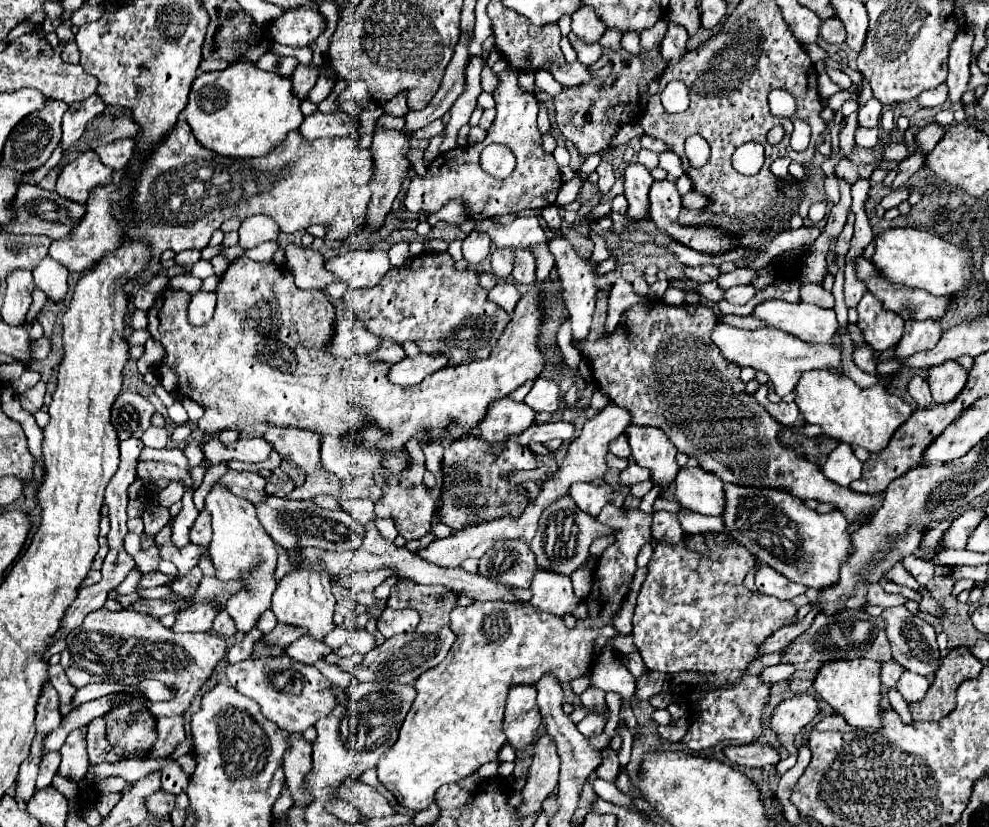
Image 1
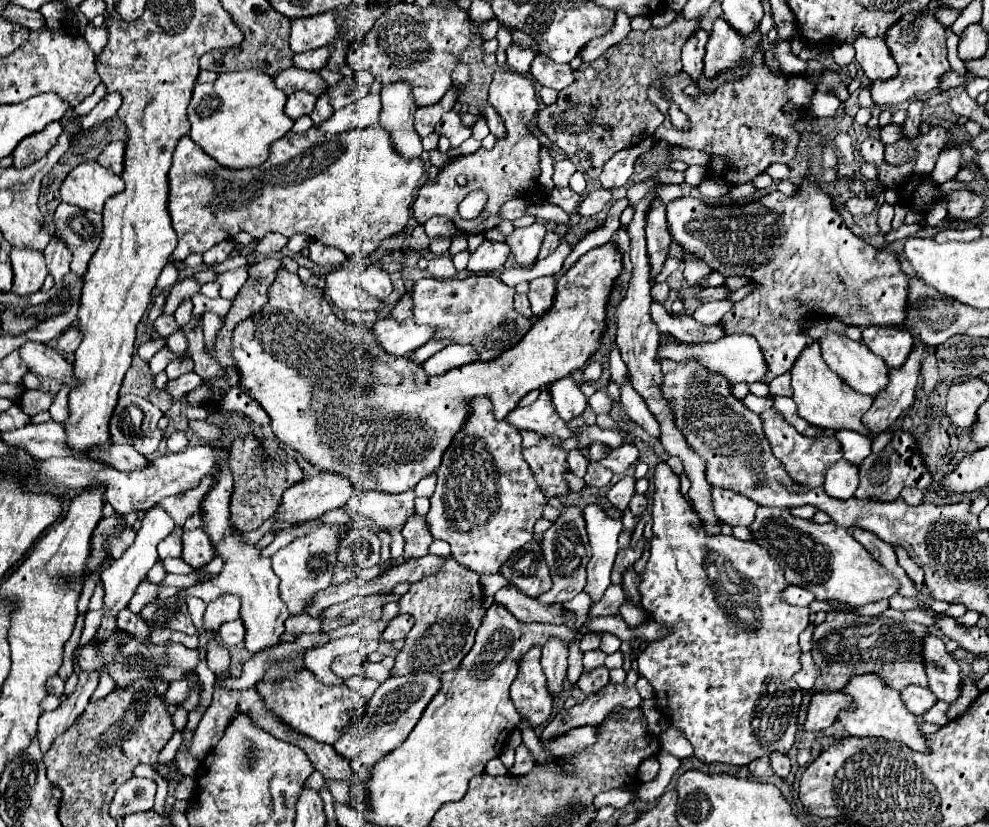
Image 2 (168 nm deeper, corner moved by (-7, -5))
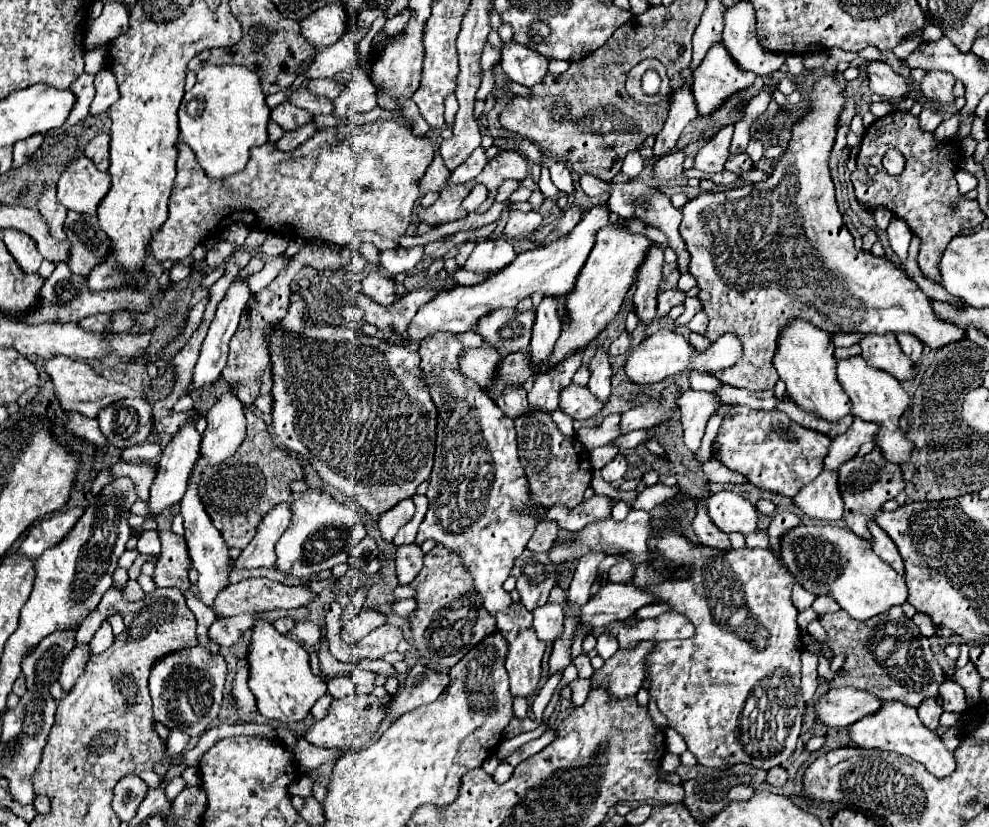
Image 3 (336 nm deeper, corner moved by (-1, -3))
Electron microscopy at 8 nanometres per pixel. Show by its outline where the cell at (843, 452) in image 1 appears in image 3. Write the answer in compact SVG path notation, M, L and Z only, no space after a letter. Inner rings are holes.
M823 470L811 484L803 486L793 502L803 514L817 520L839 520L843 516L843 498L839 490L839 472Z

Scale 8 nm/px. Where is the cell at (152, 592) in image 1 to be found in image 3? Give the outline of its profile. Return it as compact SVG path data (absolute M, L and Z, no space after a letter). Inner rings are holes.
M255 614L255 626L251 628L251 646L247 650L249 662L249 690L255 696L259 712L269 722L297 722L303 720L317 698L327 692L327 686L317 678L309 668L309 654L301 642L291 640L289 636L277 632L273 622Z

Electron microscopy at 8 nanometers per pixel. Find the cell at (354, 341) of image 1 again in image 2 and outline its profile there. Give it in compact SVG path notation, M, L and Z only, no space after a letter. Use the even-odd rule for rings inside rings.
M381 318L373 326L373 334L381 346L393 356L409 356L413 350L429 342L435 334L431 326L417 326L413 318L397 322L393 318Z

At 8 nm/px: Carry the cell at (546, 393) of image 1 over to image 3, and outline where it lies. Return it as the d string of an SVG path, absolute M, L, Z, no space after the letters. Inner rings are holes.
M569 384L567 388L563 388L563 392L559 394L559 410L569 414L575 420L583 420L583 418L591 418L595 416L599 410L603 408L603 404L589 392L587 386L577 386L577 384Z

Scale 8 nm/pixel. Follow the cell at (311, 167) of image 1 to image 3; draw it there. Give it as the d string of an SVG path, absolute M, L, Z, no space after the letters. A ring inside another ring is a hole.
M373 122L373 124L349 124L349 134L339 132L339 128L321 128L305 144L291 152L281 152L275 142L251 148L251 160L247 168L229 178L209 178L203 168L199 168L191 148L187 144L177 144L177 178L169 198L169 218L159 230L155 242L151 242L153 256L163 260L181 262L191 250L211 240L221 228L233 222L243 222L249 228L263 228L279 234L301 232L305 240L323 240L329 244L347 246L355 232L375 232L391 240L399 240L413 214L413 204L419 200L419 180L423 178L427 166L431 164L435 146L427 138L419 138L411 132L411 126L401 122Z

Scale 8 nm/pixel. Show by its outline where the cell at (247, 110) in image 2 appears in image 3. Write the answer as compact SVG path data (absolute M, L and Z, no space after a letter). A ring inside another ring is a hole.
M207 66L197 72L197 84L185 92L179 108L181 140L195 152L199 166L211 178L227 178L241 172L249 160L249 148L267 142L271 108L265 102L261 78L245 66Z

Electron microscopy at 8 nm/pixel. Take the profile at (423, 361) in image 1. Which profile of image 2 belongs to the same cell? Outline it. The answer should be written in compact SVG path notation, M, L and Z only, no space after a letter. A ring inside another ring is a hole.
M451 344L447 348L443 348L441 352L433 354L425 364L425 372L429 376L441 376L453 368L471 364L477 360L477 350L473 350L473 346L461 346L461 344Z

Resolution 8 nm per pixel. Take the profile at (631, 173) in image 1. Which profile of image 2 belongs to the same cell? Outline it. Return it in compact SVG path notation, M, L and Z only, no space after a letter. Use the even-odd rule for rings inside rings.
M657 200L649 214L647 214L647 256L651 264L651 280L657 278L657 274L663 270L665 260L669 258L671 248L671 234L667 230L667 218L665 218L665 204Z

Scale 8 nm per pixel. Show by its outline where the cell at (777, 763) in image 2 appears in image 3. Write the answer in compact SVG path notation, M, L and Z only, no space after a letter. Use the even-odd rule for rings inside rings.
M781 766L771 768L771 770L767 772L767 782L769 782L771 786L783 786L783 784L787 782L787 772L785 772L785 768L781 768Z

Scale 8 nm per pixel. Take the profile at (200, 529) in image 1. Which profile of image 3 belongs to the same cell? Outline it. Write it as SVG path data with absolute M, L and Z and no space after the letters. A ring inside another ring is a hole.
M167 530L161 532L161 554L159 562L155 566L155 584L157 586L175 586L181 592L187 592L191 582L189 582L189 570L191 560L189 560L189 550L185 544L183 536L177 536L175 532Z

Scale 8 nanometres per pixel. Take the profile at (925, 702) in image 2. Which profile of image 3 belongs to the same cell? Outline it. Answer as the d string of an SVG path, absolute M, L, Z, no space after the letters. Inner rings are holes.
M927 698L917 706L917 714L919 714L921 722L931 730L939 728L939 714L941 712L943 712L943 708L937 704L935 698Z

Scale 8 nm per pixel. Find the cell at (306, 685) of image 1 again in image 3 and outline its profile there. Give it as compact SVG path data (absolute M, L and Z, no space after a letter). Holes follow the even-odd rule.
M351 694L347 698L335 700L329 706L325 718L311 722L311 726L305 732L305 740L315 744L315 746L321 746L321 748L351 748L351 750L359 750L359 748L365 748L367 744L373 742L381 720L383 720L383 702L379 698L373 698L373 702L371 702L369 696Z

